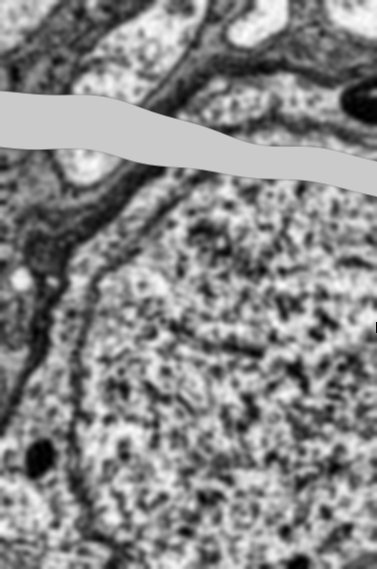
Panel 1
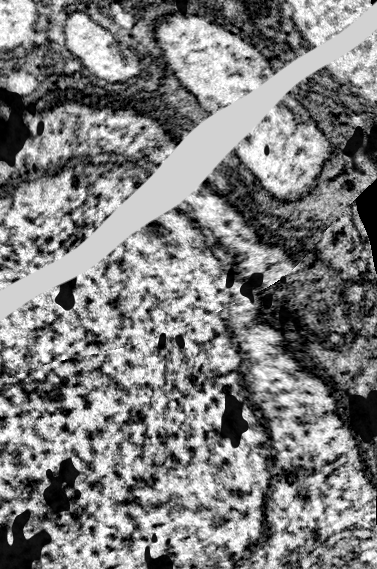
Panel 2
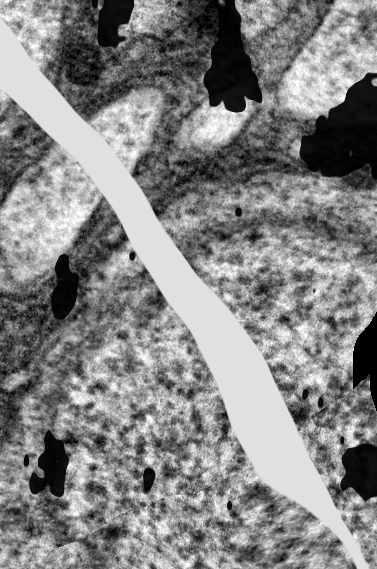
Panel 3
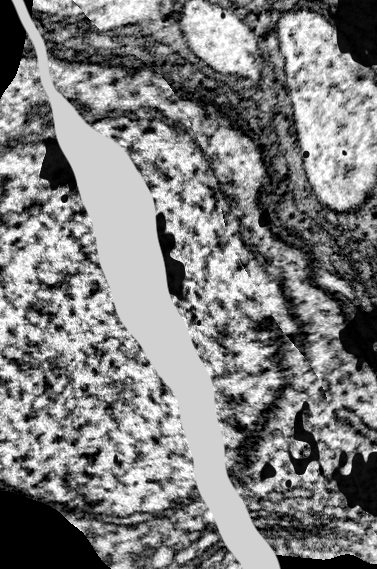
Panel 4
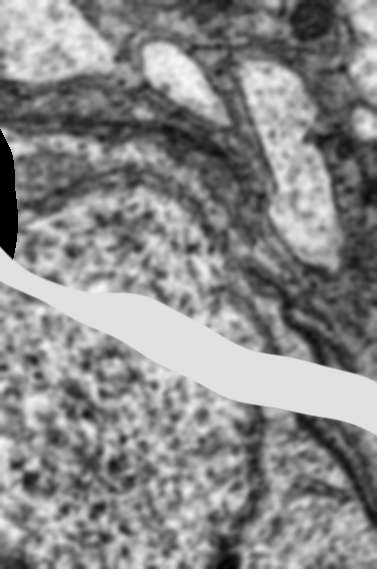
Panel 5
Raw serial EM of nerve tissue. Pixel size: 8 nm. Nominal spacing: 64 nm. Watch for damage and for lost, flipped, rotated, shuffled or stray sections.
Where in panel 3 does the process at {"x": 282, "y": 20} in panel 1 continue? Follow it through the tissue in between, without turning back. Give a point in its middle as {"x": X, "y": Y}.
{"x": 219, "y": 122}

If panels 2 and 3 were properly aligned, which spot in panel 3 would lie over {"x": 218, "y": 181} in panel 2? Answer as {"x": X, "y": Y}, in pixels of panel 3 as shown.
{"x": 111, "y": 233}

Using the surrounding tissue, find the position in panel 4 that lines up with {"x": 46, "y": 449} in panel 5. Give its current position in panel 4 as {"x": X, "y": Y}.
{"x": 20, "y": 359}

